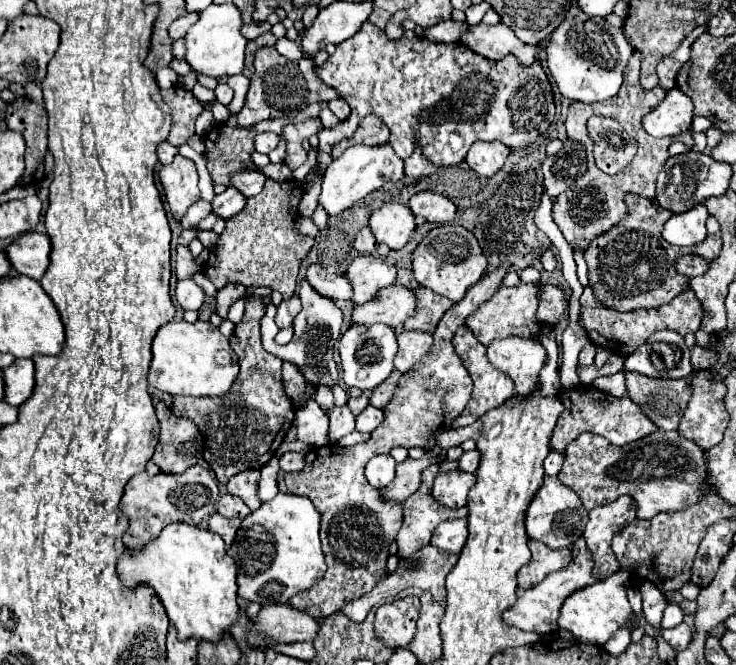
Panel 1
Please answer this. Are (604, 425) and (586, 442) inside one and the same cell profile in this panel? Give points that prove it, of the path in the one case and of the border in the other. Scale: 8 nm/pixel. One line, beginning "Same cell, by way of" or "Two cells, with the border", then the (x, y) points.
Two cells, with the border (565, 452), (567, 445), (584, 432), (603, 436), (613, 445), (623, 446), (654, 433), (658, 428)

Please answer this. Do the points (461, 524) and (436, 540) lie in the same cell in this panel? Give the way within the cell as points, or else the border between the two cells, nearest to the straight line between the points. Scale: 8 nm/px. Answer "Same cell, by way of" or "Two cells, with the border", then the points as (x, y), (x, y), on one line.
Same cell, by way of (448, 532)

